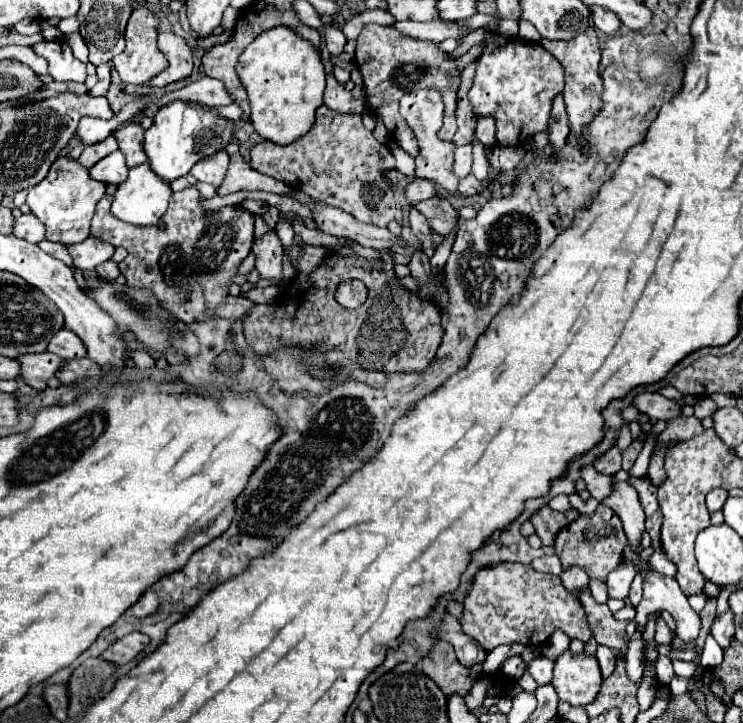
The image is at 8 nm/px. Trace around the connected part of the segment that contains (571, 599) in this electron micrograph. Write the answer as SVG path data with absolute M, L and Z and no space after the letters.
M499 563L481 569L465 599L465 611L459 621L463 633L475 639L485 651L513 643L541 645L557 629L561 629L569 639L579 639L583 643L589 643L593 637L581 601L563 587L561 579L557 575L539 573L531 565L523 563Z

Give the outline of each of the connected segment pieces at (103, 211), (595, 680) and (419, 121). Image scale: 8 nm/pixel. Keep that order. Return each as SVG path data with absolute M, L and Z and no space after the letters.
M195 187L173 193L161 225L135 227L115 221L109 213L111 197L103 197L97 203L97 211L91 221L91 237L111 243L113 247L127 249L129 255L119 263L127 285L151 291L163 303L163 309L187 323L199 321L199 317L213 317L213 311L225 303L235 271L251 253L255 239L255 215L251 211L241 205L229 205L207 215L207 209L199 205L201 199L203 197Z
M565 651L555 661L553 687L559 699L569 705L589 705L597 697L601 683L603 677L595 657L587 657L585 653L573 655L571 651Z
M431 87L431 89L419 89L419 91L405 93L401 97L401 115L413 129L417 143L419 143L413 177L441 177L441 173L451 173L455 145L451 141L441 141L437 136L443 124L443 99L441 99L439 89Z

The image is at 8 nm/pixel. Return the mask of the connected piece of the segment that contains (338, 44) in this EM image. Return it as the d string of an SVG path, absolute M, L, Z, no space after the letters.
M327 25L325 27L325 31L323 31L323 35L325 35L325 45L327 45L327 49L329 49L329 53L331 55L339 55L339 53L343 53L343 47L345 47L345 35L341 33L341 29L337 29L337 27L333 27L333 25Z

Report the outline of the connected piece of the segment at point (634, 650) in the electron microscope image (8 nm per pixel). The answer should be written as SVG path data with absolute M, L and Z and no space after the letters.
M639 625L635 635L629 641L627 655L625 655L625 659L627 659L627 673L631 675L631 679L635 683L641 683L641 675L643 675L643 667L645 667L643 665L643 637L641 637L641 631L643 631L643 627Z

